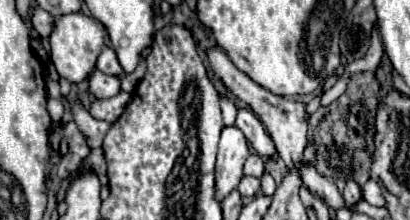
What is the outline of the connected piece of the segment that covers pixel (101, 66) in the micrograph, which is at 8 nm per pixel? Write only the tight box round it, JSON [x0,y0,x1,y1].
[96,47,124,77]

